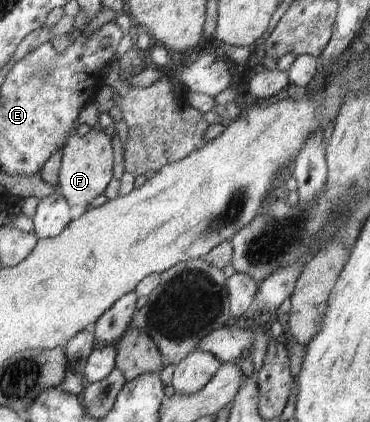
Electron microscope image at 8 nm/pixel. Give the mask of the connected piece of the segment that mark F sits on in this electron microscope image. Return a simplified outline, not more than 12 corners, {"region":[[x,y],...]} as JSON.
{"region":[[77,130],[58,160],[58,191],[87,206],[113,178],[112,138]]}

